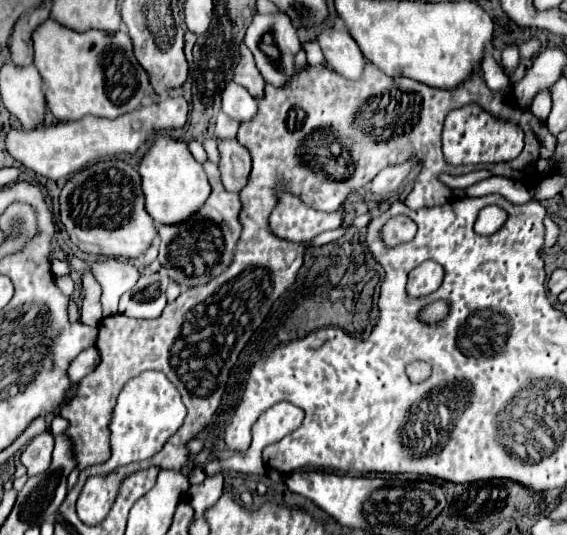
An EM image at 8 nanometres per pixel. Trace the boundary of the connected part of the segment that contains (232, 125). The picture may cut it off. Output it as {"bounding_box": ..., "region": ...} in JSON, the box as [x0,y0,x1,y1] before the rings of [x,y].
{"bounding_box":[216,112,240,138],"region":[[[224,112],[218,114],[218,122],[216,122],[216,136],[218,138],[234,138],[238,128],[240,128],[238,120],[228,118]]]}

